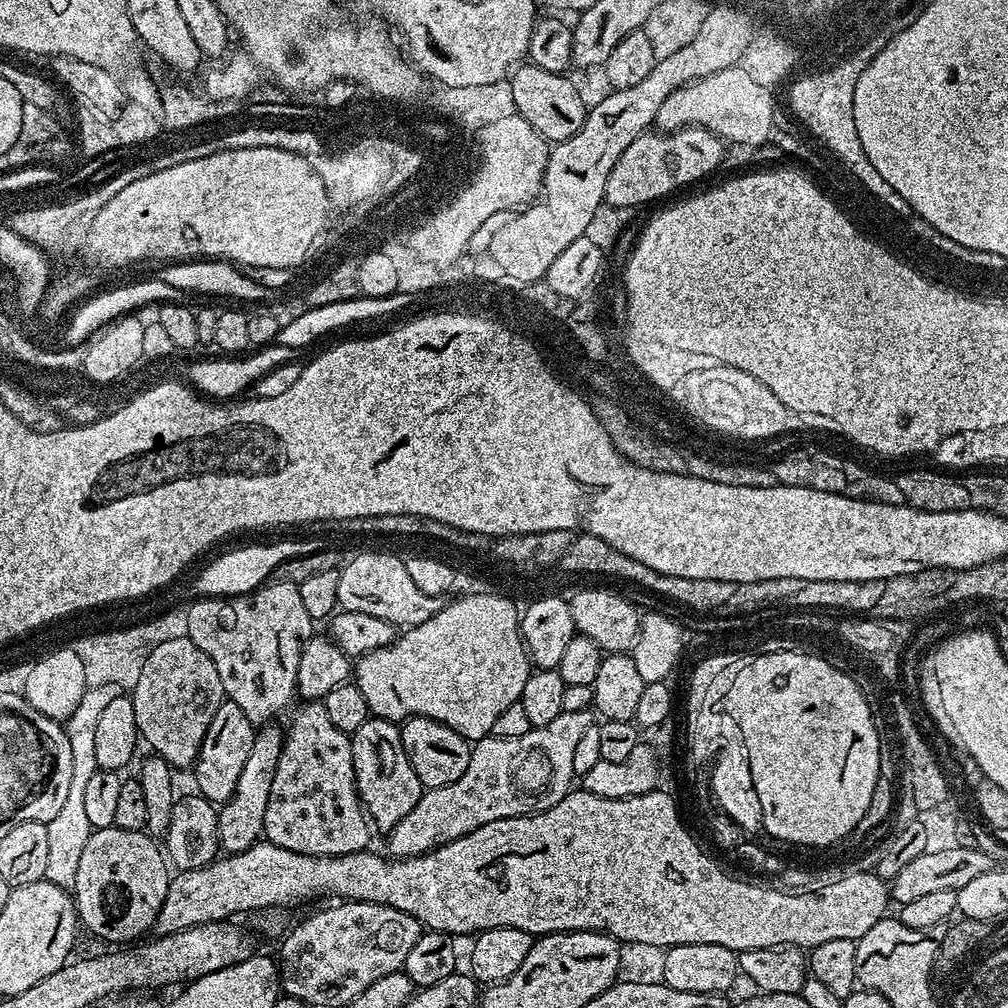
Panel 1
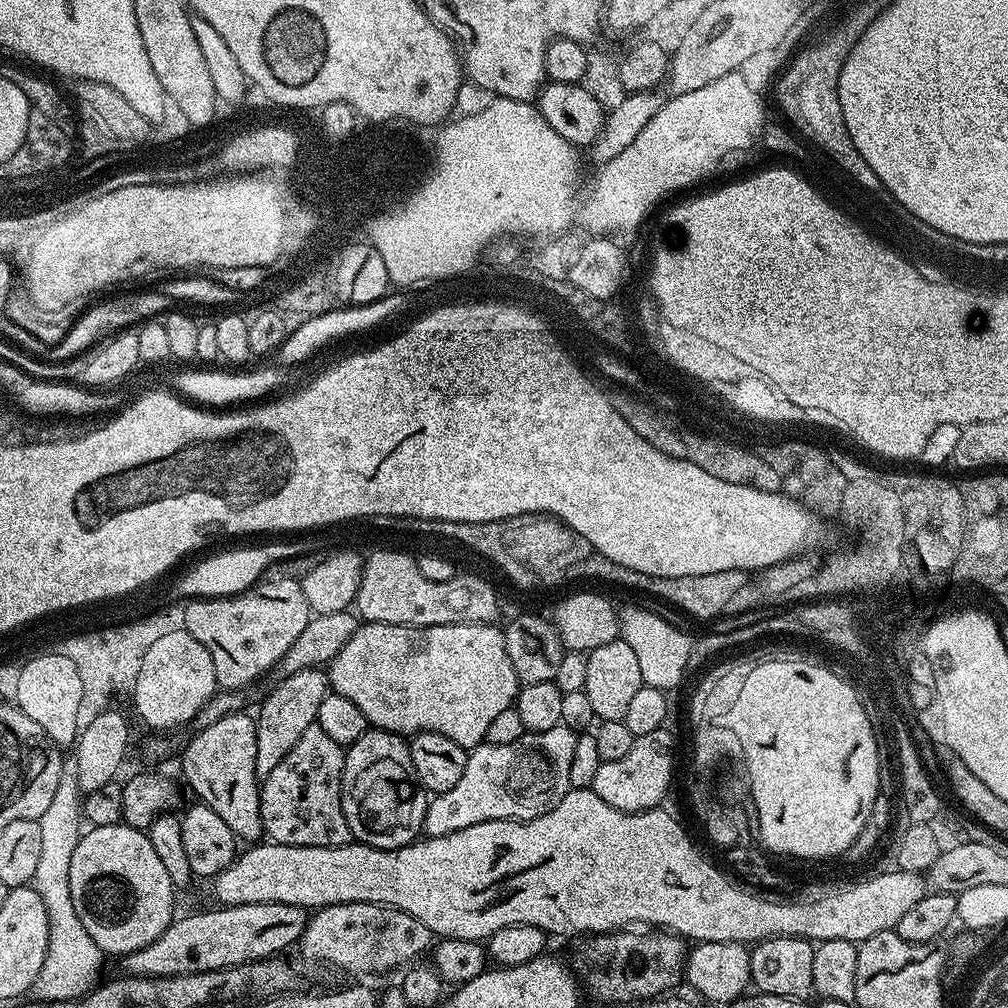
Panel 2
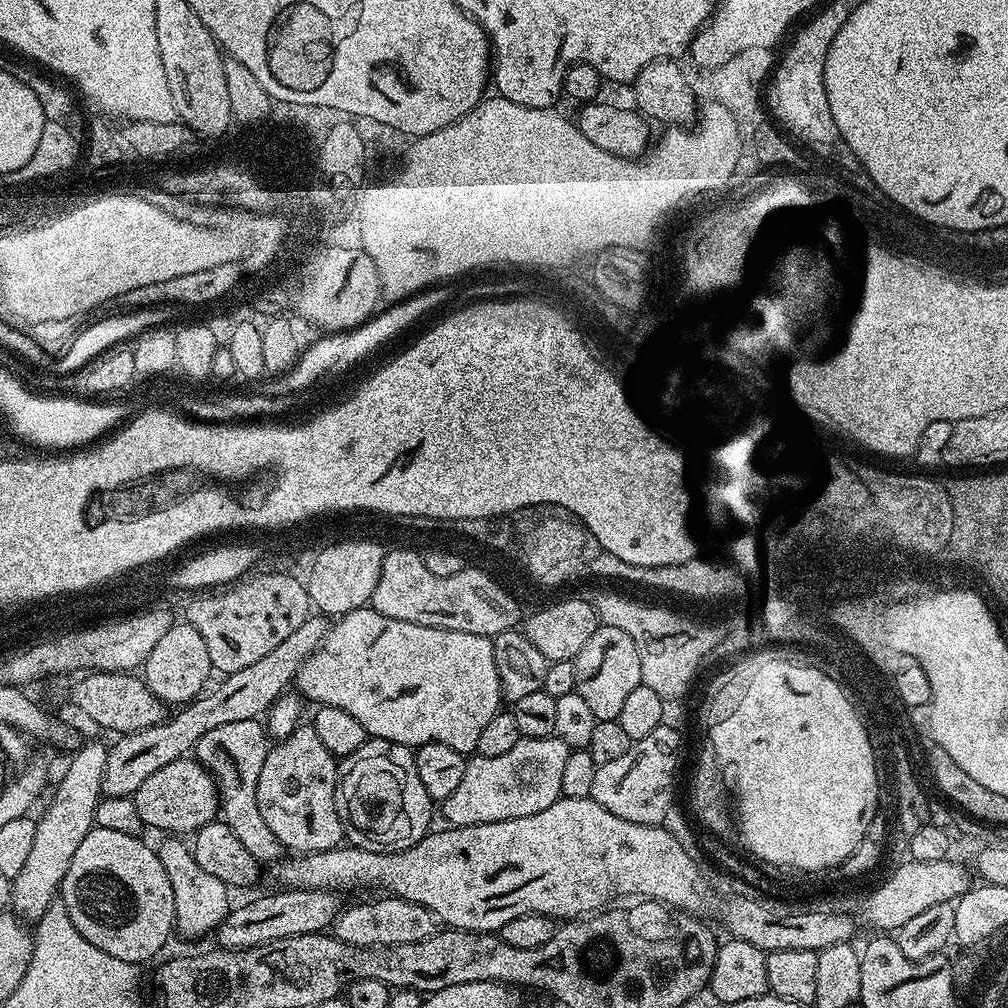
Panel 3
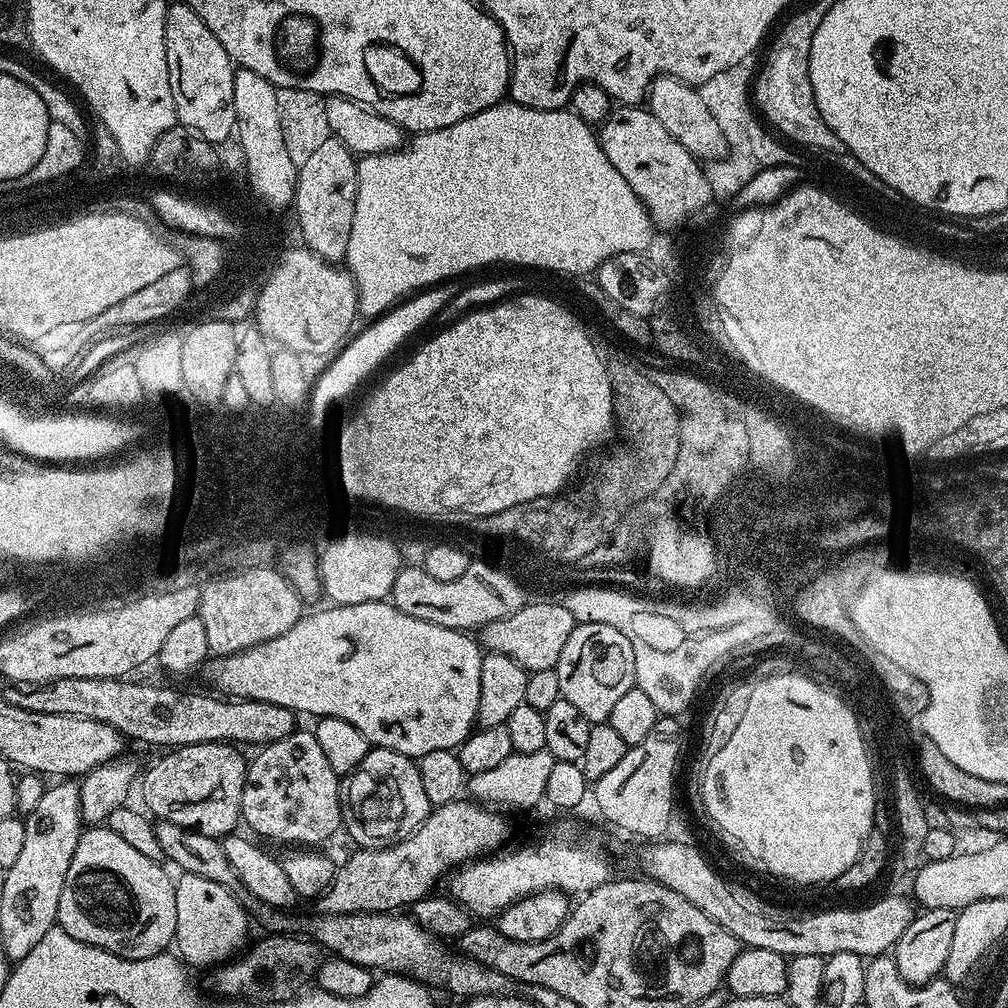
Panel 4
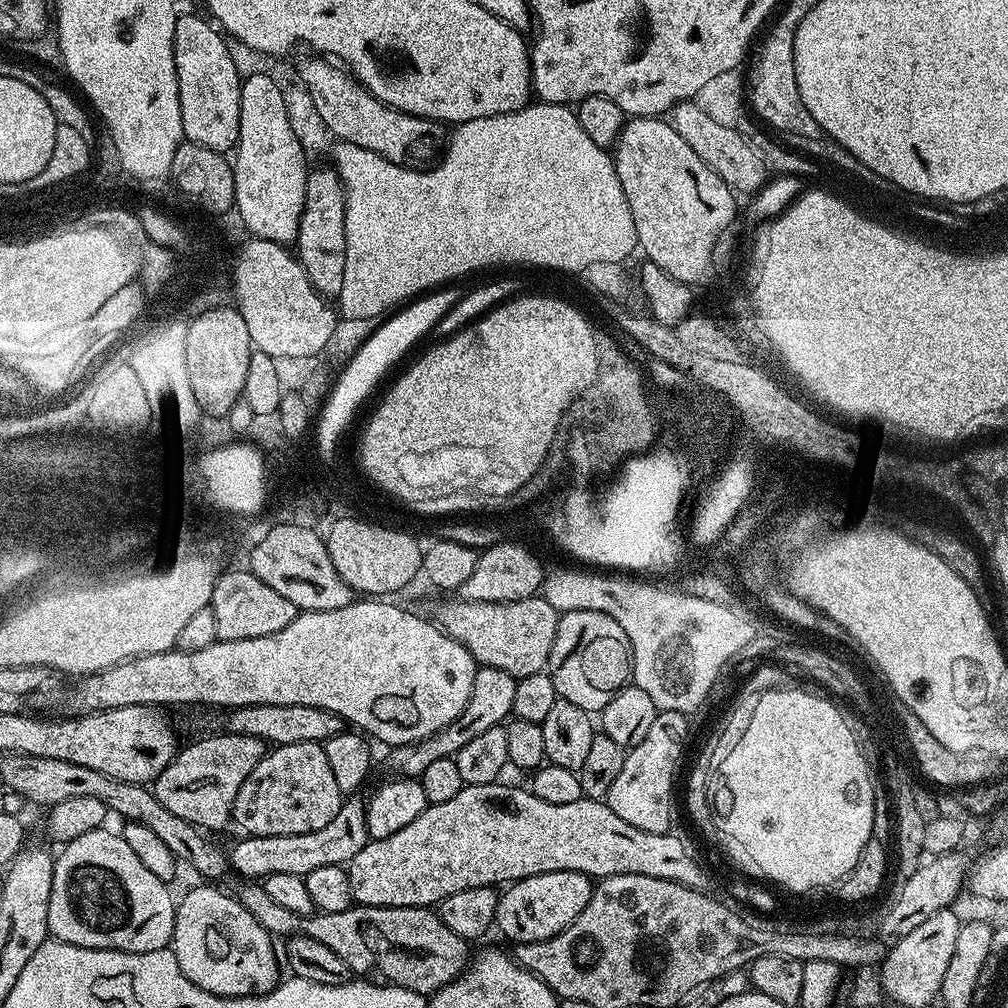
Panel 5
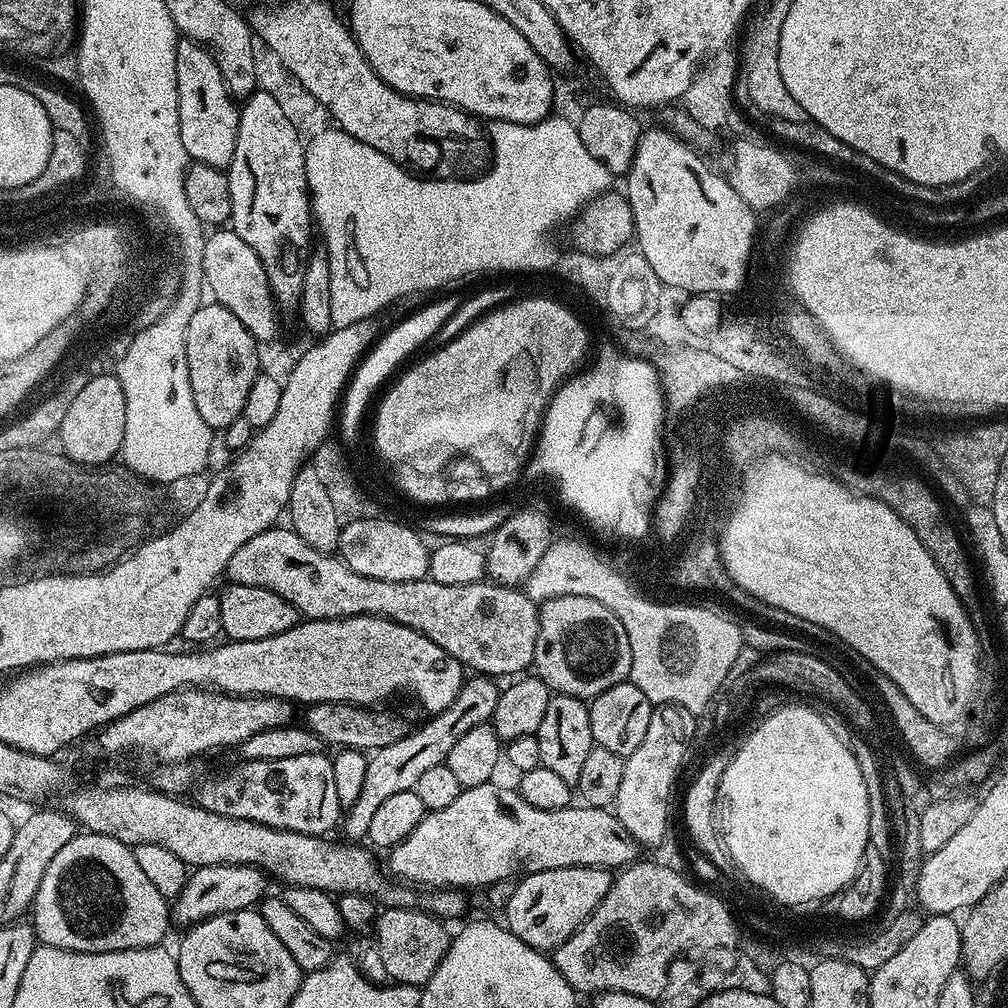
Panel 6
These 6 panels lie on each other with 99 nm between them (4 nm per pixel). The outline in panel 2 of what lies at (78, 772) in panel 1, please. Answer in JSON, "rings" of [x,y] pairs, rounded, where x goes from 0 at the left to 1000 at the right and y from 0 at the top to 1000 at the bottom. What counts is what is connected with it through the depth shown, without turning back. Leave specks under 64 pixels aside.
{"rings":[[[64,757],[63,767],[58,776],[58,785],[46,808],[39,812],[42,819],[42,851],[38,851],[38,863],[34,863],[32,877],[46,899],[50,915],[50,935],[46,954],[42,956],[42,962],[38,966],[34,984],[45,994],[76,992],[78,988],[90,984],[100,971],[99,959],[105,953],[105,946],[97,938],[97,935],[93,935],[89,927],[85,927],[85,919],[81,919],[77,903],[73,903],[73,895],[69,895],[69,851],[73,851],[73,839],[77,839],[81,828],[81,787],[76,772],[75,757]]]}

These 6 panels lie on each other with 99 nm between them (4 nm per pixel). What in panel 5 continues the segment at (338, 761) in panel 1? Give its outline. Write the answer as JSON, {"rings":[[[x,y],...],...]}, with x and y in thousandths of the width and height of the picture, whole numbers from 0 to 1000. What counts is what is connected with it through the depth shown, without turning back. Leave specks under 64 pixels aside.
{"rings":[[[292,736],[263,745],[260,756],[252,760],[248,772],[240,776],[230,797],[229,816],[247,829],[308,827],[324,819],[335,808],[339,788],[327,764],[320,738]]]}

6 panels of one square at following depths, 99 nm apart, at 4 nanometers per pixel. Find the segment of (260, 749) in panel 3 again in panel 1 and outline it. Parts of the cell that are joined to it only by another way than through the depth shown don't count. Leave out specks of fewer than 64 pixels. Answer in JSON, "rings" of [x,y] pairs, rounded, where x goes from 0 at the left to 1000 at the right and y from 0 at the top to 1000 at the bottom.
{"rings":[[[223,693],[216,700],[212,712],[208,712],[208,720],[198,737],[194,749],[192,767],[194,766],[193,785],[217,800],[226,795],[234,787],[236,768],[240,768],[240,760],[244,756],[244,748],[248,748],[248,740],[252,740],[255,719],[244,712],[244,704],[232,695]]]}

